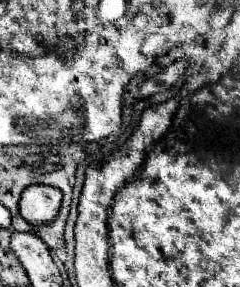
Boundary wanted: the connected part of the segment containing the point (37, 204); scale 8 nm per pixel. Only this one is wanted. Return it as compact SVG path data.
M36 184L26 188L26 192L22 192L20 214L32 226L44 226L58 216L60 204L62 204L62 192L58 188Z

